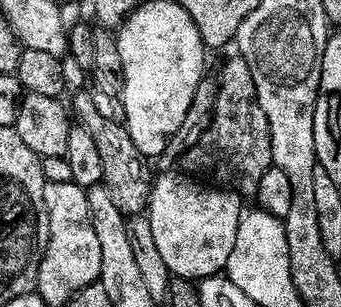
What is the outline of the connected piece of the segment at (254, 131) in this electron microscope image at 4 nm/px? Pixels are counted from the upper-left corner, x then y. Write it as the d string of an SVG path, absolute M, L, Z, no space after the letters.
M240 54L233 57L221 68L221 77L216 77L218 94L215 98L214 117L206 132L195 146L187 150L179 161L188 175L212 182L226 190L232 190L242 197L257 195L259 178L273 163L271 154L271 130L267 126L267 114L259 106L255 94L255 78L251 78L251 66Z

